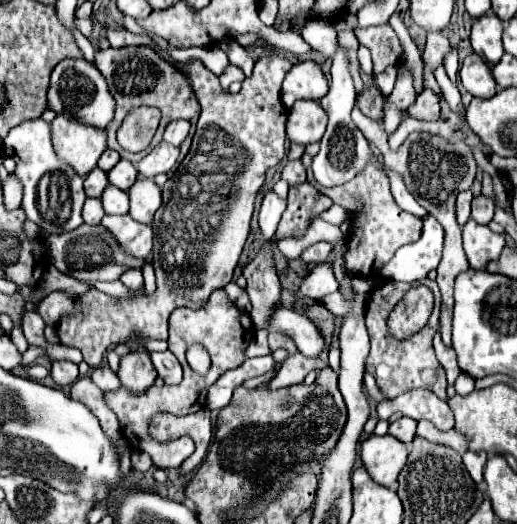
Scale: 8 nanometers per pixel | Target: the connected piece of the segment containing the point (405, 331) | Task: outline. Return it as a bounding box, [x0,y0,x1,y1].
[388,286,434,340]

